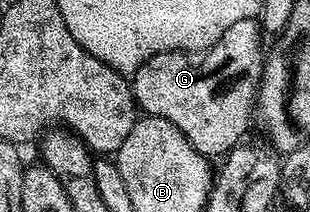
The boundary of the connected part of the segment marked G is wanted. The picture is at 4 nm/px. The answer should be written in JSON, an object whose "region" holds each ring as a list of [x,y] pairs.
{"region":[[[239,18],[237,24],[227,29],[207,50],[198,52],[170,50],[145,60],[130,79],[136,107],[144,115],[169,120],[169,124],[177,127],[187,137],[189,144],[193,144],[193,148],[197,148],[197,152],[204,154],[208,160],[225,156],[234,146],[244,141],[243,133],[247,130],[251,106],[253,110],[259,83],[263,77],[265,61],[263,41],[265,35],[255,18]]]}

